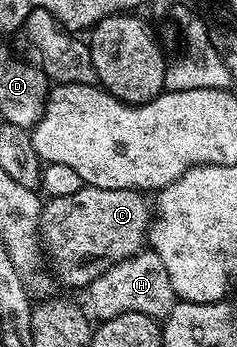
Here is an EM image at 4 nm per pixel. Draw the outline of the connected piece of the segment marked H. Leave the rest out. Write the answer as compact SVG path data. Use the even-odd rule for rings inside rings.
M144 248L132 258L113 264L109 272L101 272L101 276L97 276L97 280L91 282L89 293L91 293L90 313L99 320L116 318L129 312L141 312L150 318L162 320L169 316L169 312L173 312L177 301L173 292L173 284L169 281L169 272L165 272L165 264L161 264L161 256L157 256L150 248Z

